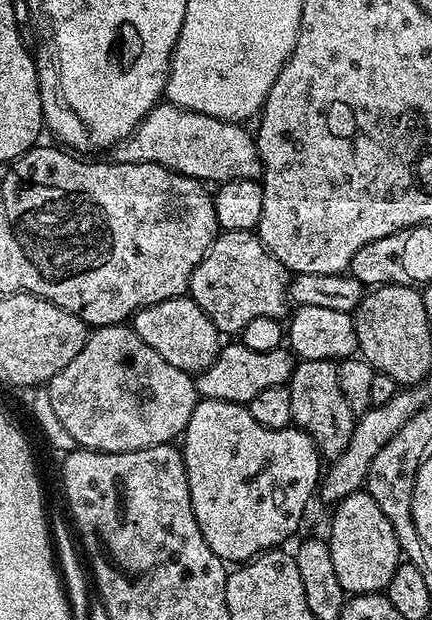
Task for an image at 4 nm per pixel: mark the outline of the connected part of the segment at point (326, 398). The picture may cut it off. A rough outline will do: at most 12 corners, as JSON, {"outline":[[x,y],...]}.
{"outline":[[299,361],[289,382],[293,425],[324,458],[349,447],[357,414],[338,364]]}

